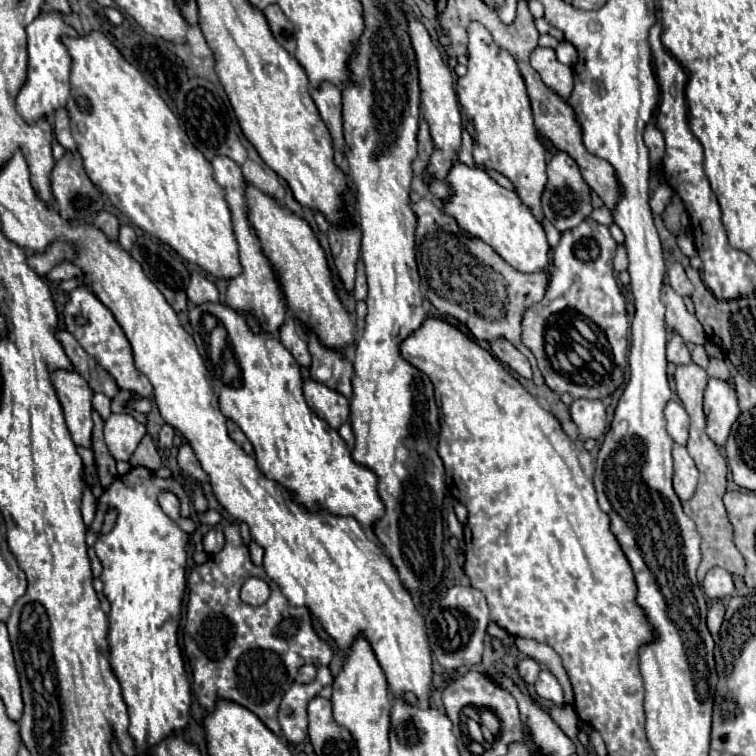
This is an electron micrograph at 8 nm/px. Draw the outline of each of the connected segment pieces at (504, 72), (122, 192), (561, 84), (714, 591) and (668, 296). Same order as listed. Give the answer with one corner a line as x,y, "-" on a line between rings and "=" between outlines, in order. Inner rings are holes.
472,22
468,26
468,36
468,74
458,78
456,94
468,120
466,130
474,140
474,160
478,166
492,168
510,178
520,200
542,220
540,194
546,186
546,148
534,128
524,78
514,58
494,44
484,26
=
90,32
88,36
64,38
64,44
72,56
72,92
66,110
88,178
134,226
168,244
180,258
200,266
214,278
230,280
240,276
242,264
238,260
238,242
224,190
212,176
212,164
192,146
179,118
104,34
=
540,46
534,48
534,52
530,56
530,64
542,76
542,80
548,88
552,88
562,98
570,96
570,92
574,88
572,68
558,62
552,48
540,48
=
716,566
716,568
708,570
702,588
704,588
704,592
710,600
722,600
722,598
728,598
734,592
734,582
732,582
730,572
=
668,282
662,286
662,304
666,306
666,326
670,330
676,330
686,342
706,344
706,334
698,318
688,314
682,296
678,296

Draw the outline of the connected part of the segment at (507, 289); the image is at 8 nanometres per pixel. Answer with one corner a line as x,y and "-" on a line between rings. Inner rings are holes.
430,196
412,204
412,210
418,218
416,260
424,296
444,318
454,318
466,326
476,340
490,342
504,336
514,346
524,346
520,340
522,316
542,300
548,286
548,270
536,274
514,270
488,244
462,230

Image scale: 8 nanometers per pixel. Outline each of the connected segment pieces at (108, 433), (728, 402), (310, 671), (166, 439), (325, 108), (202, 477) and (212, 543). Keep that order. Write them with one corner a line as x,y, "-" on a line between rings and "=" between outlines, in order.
126,412
110,414
110,418
104,424
106,446
116,460
128,460
144,434
144,424
=
710,378
704,394
704,414
708,422
706,434
718,448
724,448
730,428
740,416
736,394
728,382
=
306,664
306,666
302,666
300,670
298,670
298,676
296,676
296,682
302,682
302,684
308,684
308,682
312,682
316,678
316,666
312,666
312,664
=
164,424
160,434
158,434
158,448
172,448
172,438
174,438
174,428
170,424
=
324,82
318,90
312,90
312,98
318,106
322,120
326,122
332,142
336,148
344,148
344,134
342,134
342,94
340,88
=
188,442
182,444
178,450
178,466
182,470
186,470
194,480
206,482
206,472
202,470
202,466
200,466
200,462
198,462
198,458
196,458
196,454
=
212,528
204,536
204,550
206,550
206,554
216,554
216,552
222,550
222,546
224,546
224,534
222,534
222,530

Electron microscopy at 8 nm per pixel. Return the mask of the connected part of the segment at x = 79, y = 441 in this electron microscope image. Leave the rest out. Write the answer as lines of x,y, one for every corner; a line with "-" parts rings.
54,372
54,388
58,392
64,418
76,446
92,448
92,390
78,372

